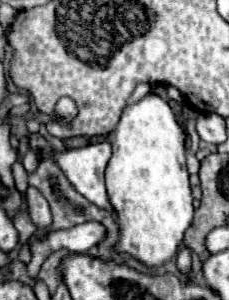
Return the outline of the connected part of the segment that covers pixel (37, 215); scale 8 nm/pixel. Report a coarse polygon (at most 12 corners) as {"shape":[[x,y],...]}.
{"shape":[[27,188],[29,216],[37,228],[51,224],[51,210],[37,188]]}

